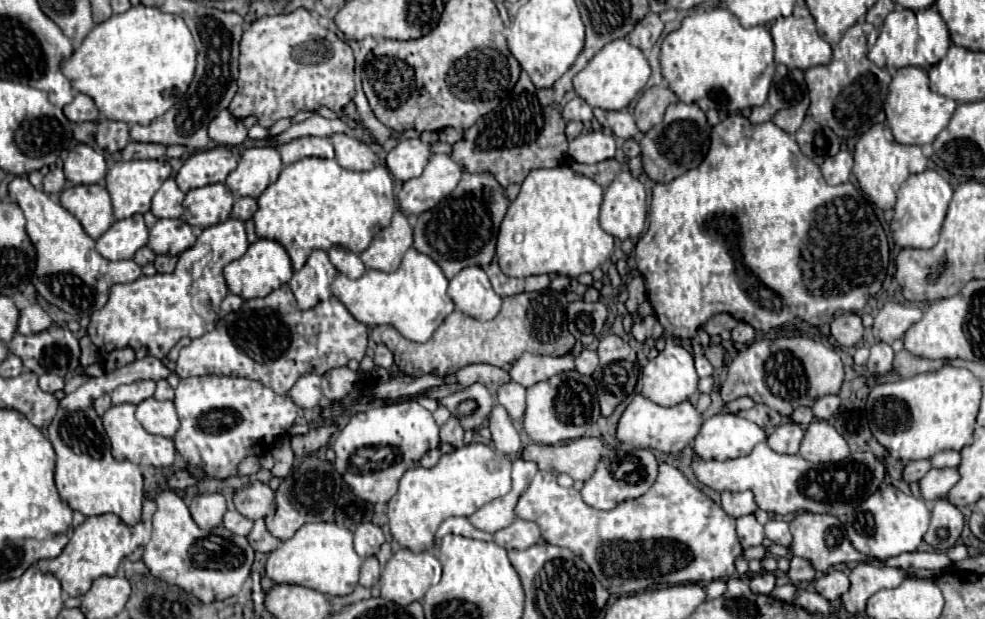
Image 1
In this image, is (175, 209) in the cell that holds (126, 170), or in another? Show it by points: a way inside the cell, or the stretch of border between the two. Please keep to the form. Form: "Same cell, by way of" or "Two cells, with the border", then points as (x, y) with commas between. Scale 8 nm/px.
Two cells, with the border (151, 210), (153, 195), (155, 195), (155, 193), (161, 188), (161, 185), (163, 185), (163, 183), (167, 179), (169, 179), (170, 176), (172, 176)

